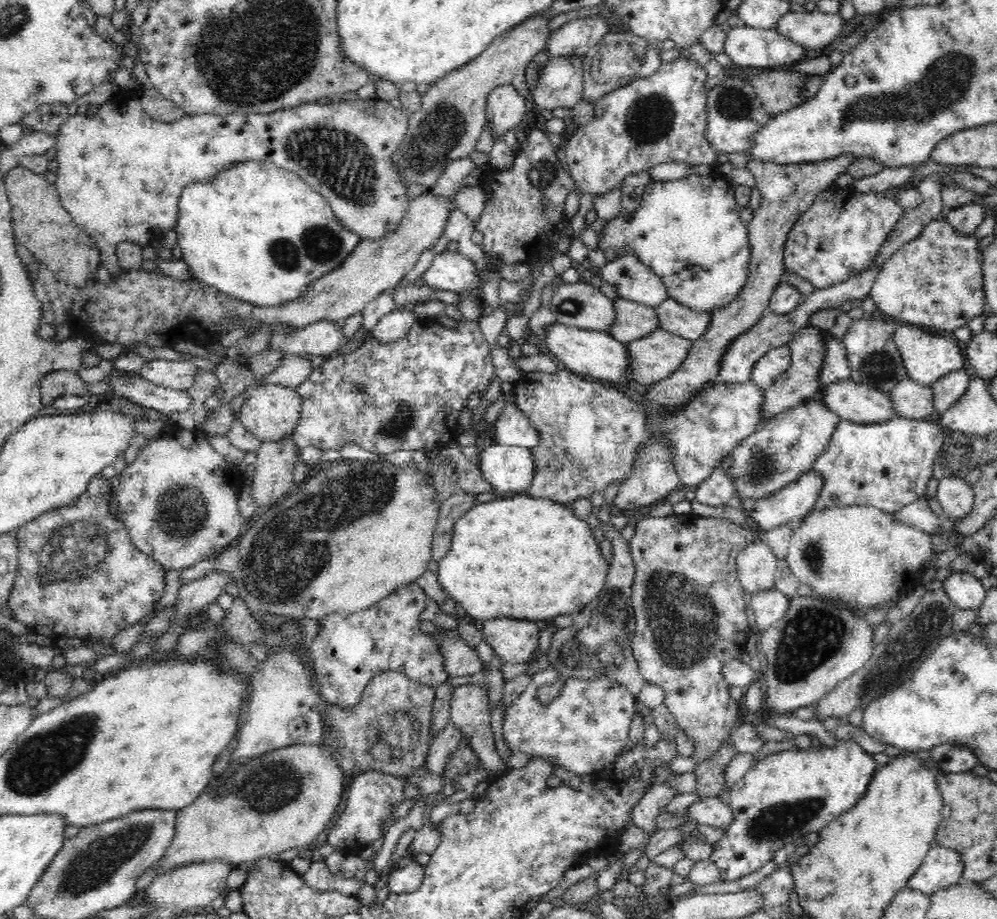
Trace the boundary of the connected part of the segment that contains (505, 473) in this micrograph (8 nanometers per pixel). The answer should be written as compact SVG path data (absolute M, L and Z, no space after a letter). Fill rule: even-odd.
M494 444L479 453L479 465L484 480L498 493L523 494L535 473L535 458L531 449Z

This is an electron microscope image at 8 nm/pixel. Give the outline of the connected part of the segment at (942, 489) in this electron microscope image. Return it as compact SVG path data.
M958 477L941 478L935 496L943 508L943 516L953 522L968 516L974 504L973 488Z

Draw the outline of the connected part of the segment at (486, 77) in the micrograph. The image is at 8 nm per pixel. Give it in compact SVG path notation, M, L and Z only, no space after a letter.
M546 11L526 18L497 36L486 50L464 66L446 74L429 86L422 98L422 107L409 115L409 128L393 157L406 186L416 184L430 188L452 162L467 158L479 141L487 122L487 98L494 88L513 85L515 90L532 103L532 93L526 85L524 73L536 54L544 52L549 39L550 19Z

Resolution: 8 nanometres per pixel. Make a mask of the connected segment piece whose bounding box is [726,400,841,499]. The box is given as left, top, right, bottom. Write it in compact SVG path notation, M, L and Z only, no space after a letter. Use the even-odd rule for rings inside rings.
M813 400L786 409L778 416L766 421L761 429L743 440L728 454L728 468L726 469L730 471L730 479L736 485L735 494L740 494L743 499L769 497L783 486L797 481L804 473L811 470L814 461L825 451L832 433L836 430L836 426L840 421L841 418L837 414L830 412L823 402Z

